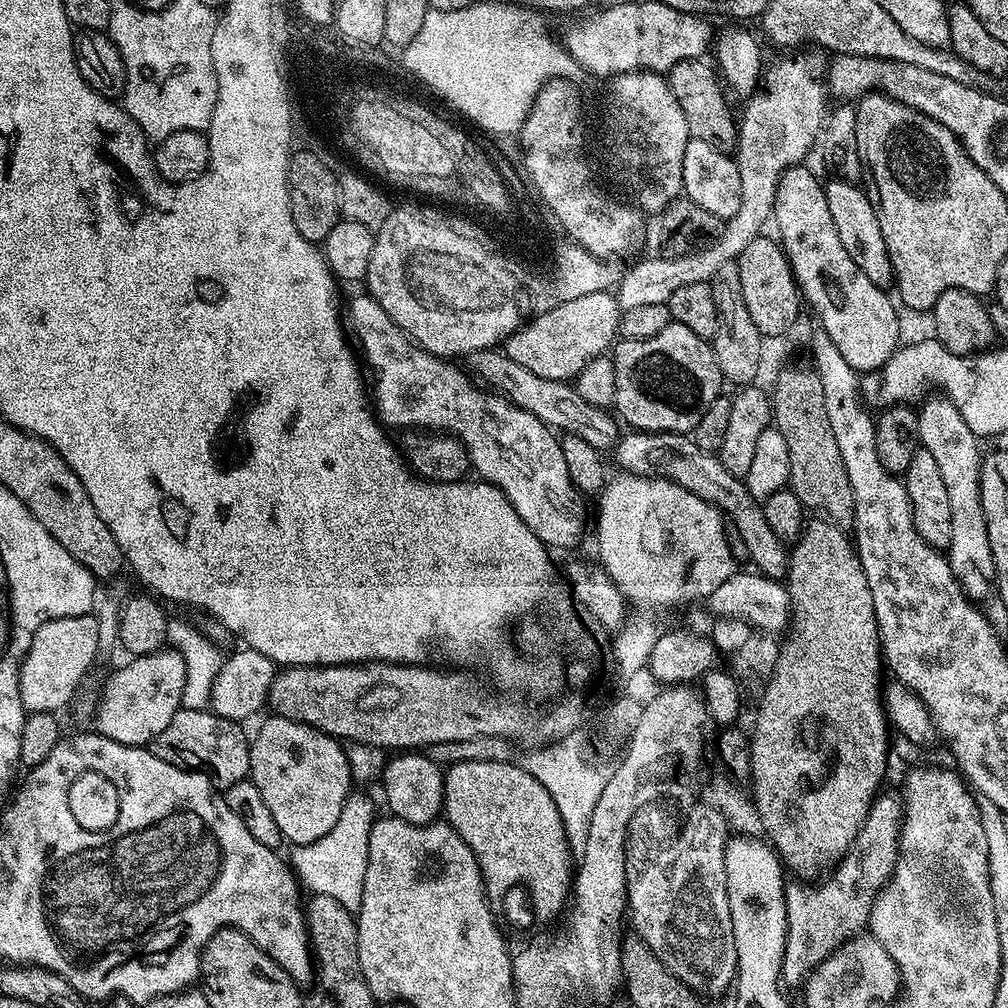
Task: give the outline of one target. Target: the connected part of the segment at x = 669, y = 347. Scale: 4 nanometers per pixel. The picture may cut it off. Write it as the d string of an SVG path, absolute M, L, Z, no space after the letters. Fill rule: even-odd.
M670 322L662 330L658 330L658 334L645 340L617 339L610 355L614 362L616 387L614 412L623 423L624 420L628 423L629 429L641 432L691 433L692 428L698 426L698 418L706 414L706 406L710 406L714 398L722 395L720 367L711 343L681 324Z

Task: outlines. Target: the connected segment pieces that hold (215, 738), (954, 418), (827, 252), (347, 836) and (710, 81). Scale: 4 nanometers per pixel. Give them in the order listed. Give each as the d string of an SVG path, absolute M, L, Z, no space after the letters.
M182 706L170 718L170 726L158 734L150 748L158 758L170 762L179 768L194 772L203 772L217 789L223 790L234 782L245 779L249 775L250 747L249 733L244 733L235 720L222 718L217 712L200 708Z
M947 398L923 401L924 409L918 412L918 434L920 446L930 450L934 462L938 462L938 471L942 473L942 482L946 482L946 494L950 497L950 527L954 534L946 550L948 565L958 577L961 585L980 584L984 576L995 577L996 567L990 550L990 538L986 534L986 518L982 510L980 497L980 461L982 451L978 437L966 426L966 418Z
M795 164L793 168L785 170L778 182L772 214L774 225L776 224L777 230L780 231L779 243L787 254L792 272L796 276L796 286L807 307L809 304L816 311L816 316L820 319L819 327L829 335L830 341L838 348L842 358L857 374L872 371L875 373L883 369L884 363L896 353L901 343L900 320L896 317L897 305L893 297L885 289L874 286L874 282L870 282L870 278L866 278L866 274L862 274L862 270L854 266L854 258L846 254L846 246L842 246L838 230L834 230L834 218L830 218L830 206L826 206L822 180L819 180L804 164Z
M356 790L349 794L342 806L342 812L338 814L338 820L330 826L328 834L322 834L322 838L309 844L297 844L291 849L290 867L299 883L307 891L309 888L309 893L329 896L334 898L334 902L342 902L347 912L359 913L366 882L368 839L377 819L376 804L366 793Z
M700 58L678 62L672 71L667 73L666 79L678 106L682 106L682 114L686 114L689 137L731 153L736 147L738 120L735 115L732 117L732 112L728 109L728 100L724 97L725 89L718 79L717 69L711 63L708 65L703 64L704 62Z

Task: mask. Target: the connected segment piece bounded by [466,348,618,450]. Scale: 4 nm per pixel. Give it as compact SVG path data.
M483 348L477 352L470 352L466 357L466 368L469 373L475 374L477 377L482 376L486 380L484 382L500 395L508 397L513 404L534 414L553 430L574 433L599 450L611 449L618 439L618 431L616 432L618 420L611 411L587 404L572 394L564 396L565 381L542 378L538 374L526 370L526 366L514 362L514 358L510 358L507 351Z

